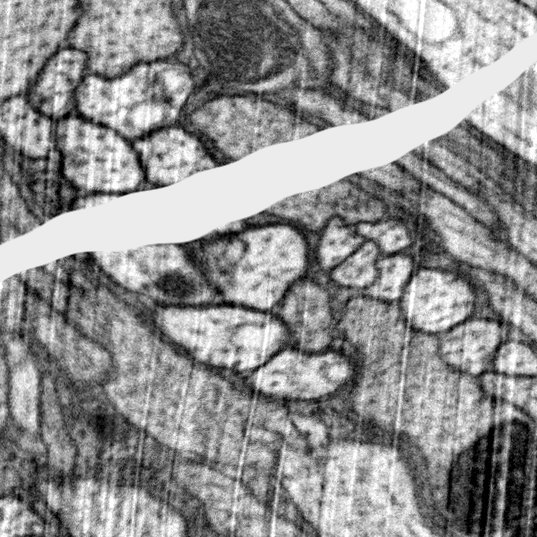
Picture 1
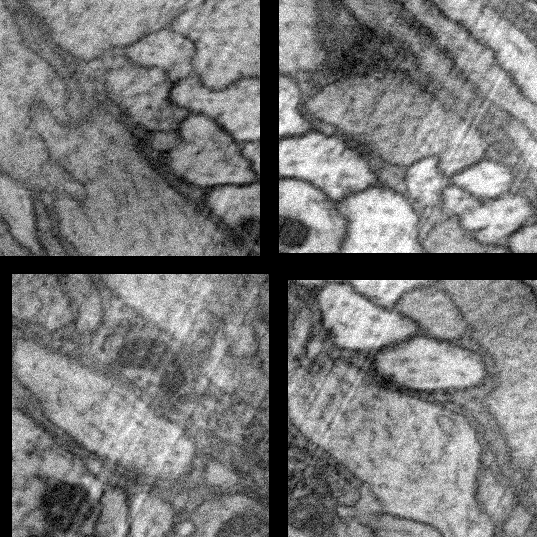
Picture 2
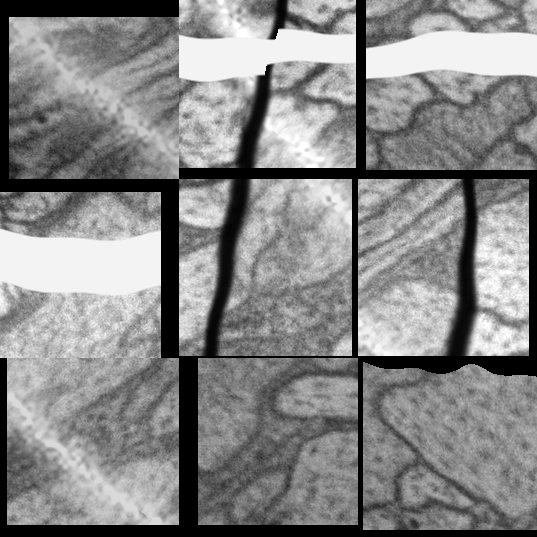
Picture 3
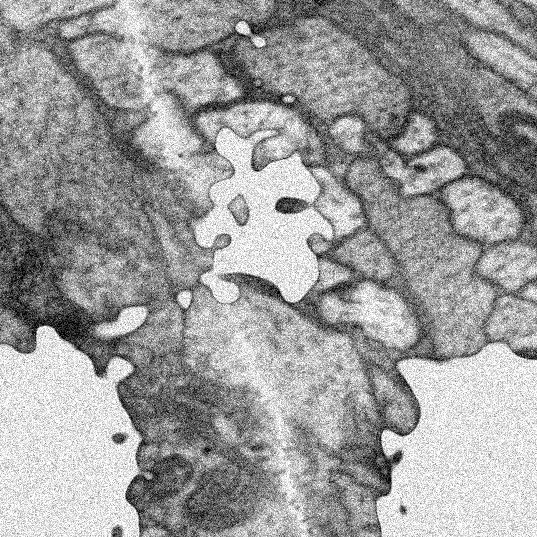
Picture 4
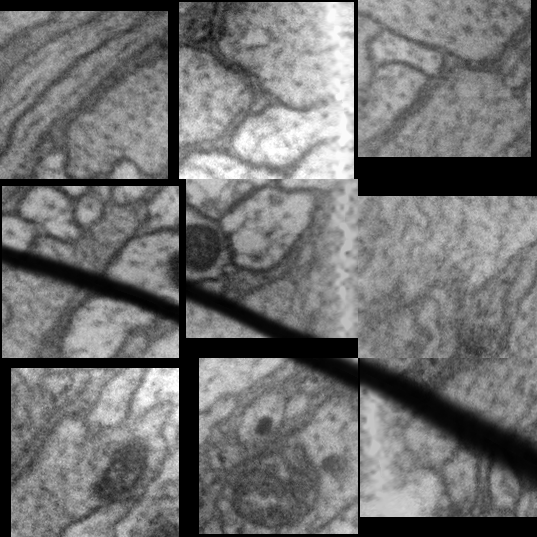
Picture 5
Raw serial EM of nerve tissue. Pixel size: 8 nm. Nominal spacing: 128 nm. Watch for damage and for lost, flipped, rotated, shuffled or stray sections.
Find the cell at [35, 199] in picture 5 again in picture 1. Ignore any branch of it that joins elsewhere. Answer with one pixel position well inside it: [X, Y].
[395, 270]

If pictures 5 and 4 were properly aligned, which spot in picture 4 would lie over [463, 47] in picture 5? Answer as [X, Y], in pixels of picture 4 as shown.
[49, 6]

